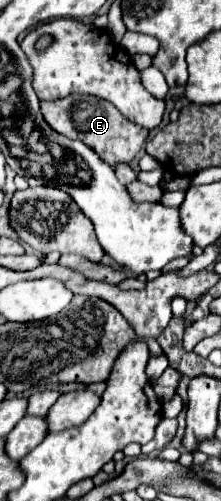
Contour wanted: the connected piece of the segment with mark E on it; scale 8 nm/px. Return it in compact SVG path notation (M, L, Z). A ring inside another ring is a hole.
M70 94L60 100L50 100L50 102L40 102L40 110L44 120L60 132L62 136L70 140L80 140L88 148L92 148L102 162L106 162L110 168L116 168L116 164L124 162L128 164L142 148L148 130L130 122L126 116L120 114L120 110L110 104L108 100L96 98L96 96L84 96L84 94Z

